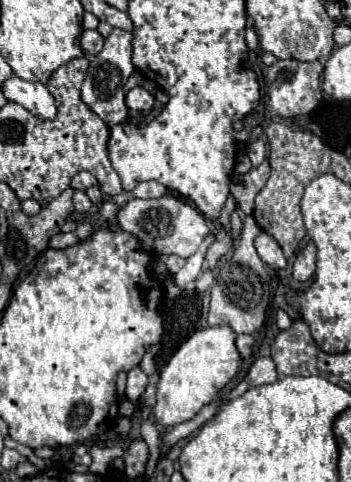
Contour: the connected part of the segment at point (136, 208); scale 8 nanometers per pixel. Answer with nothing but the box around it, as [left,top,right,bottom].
[117,195,209,259]

